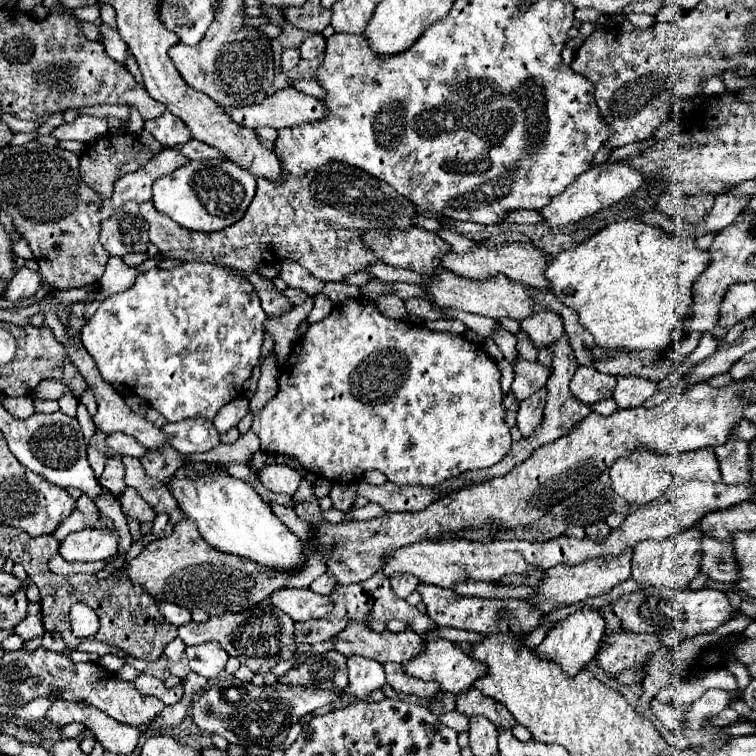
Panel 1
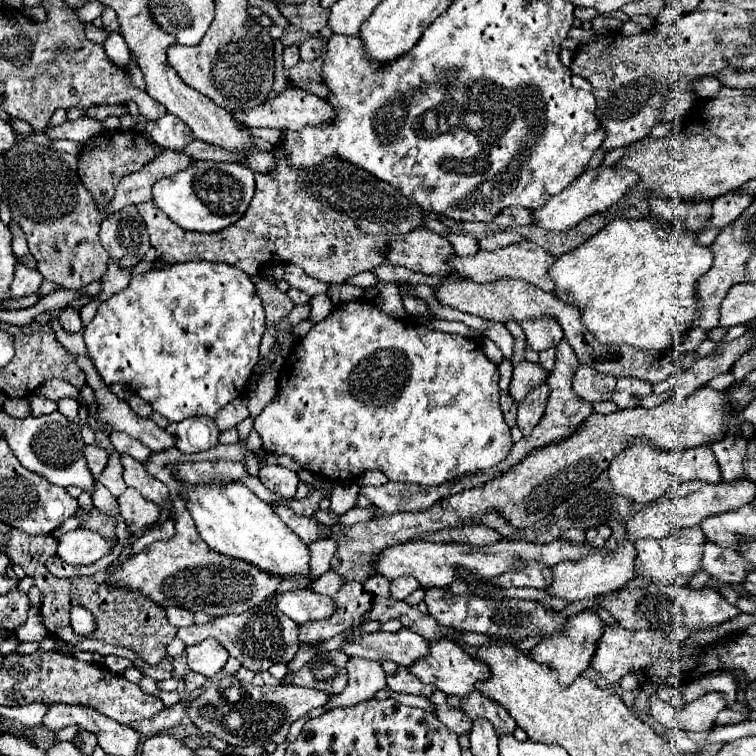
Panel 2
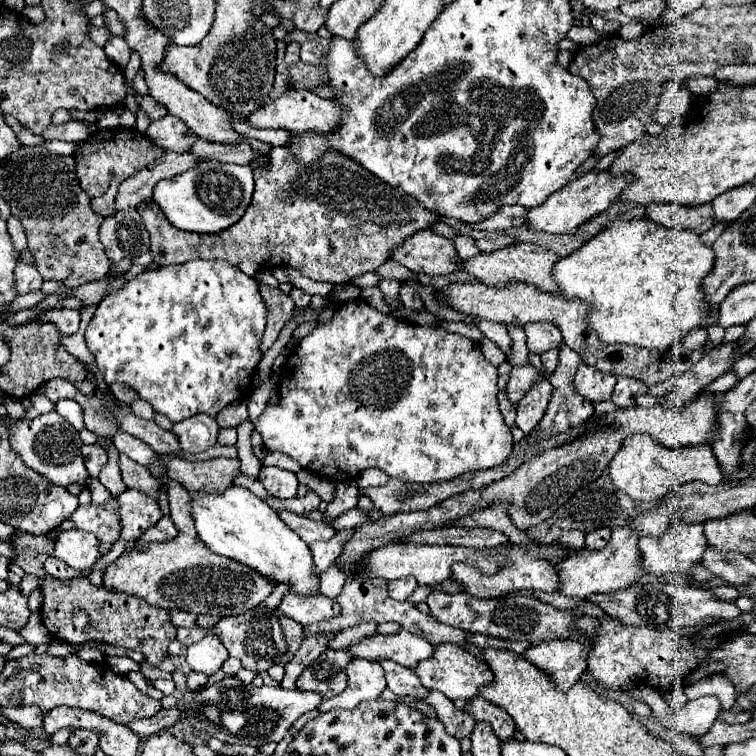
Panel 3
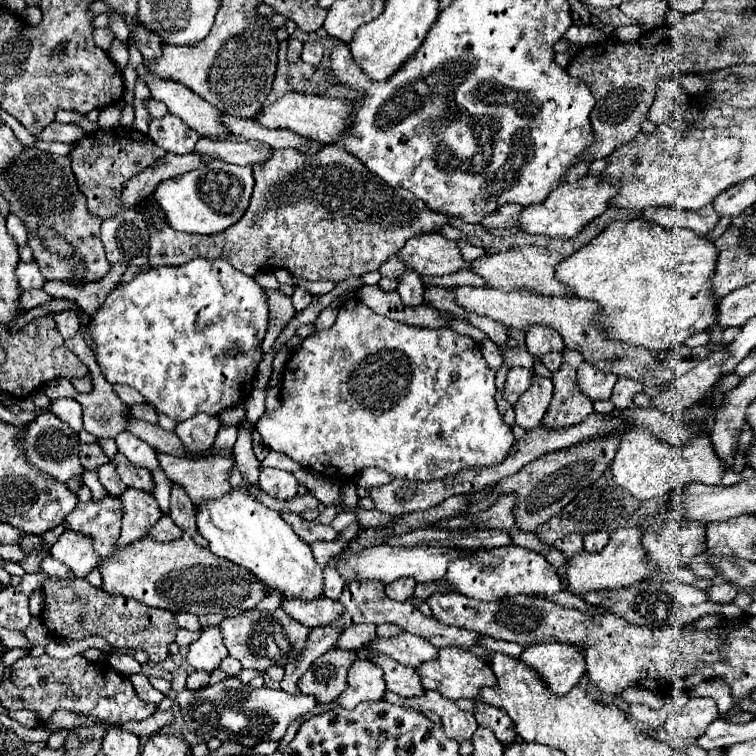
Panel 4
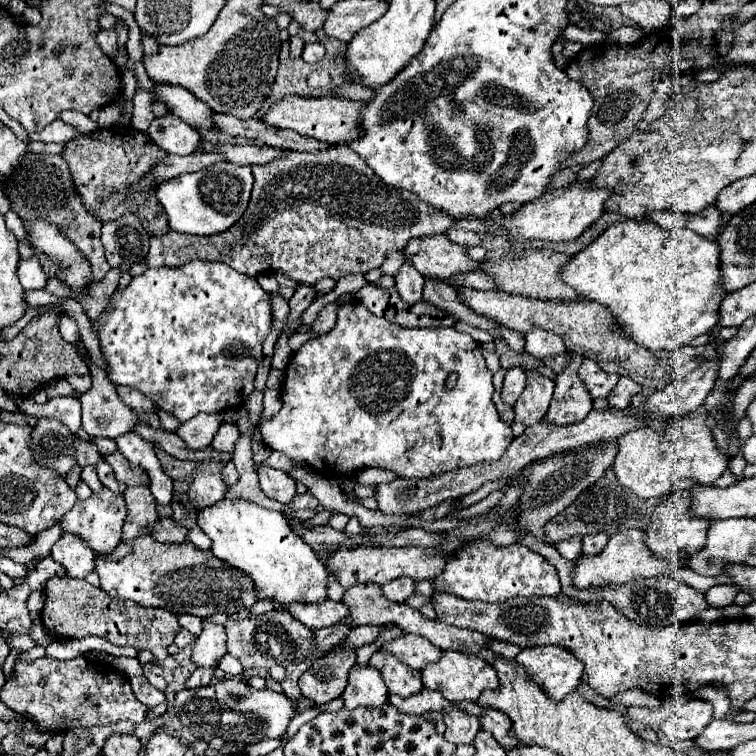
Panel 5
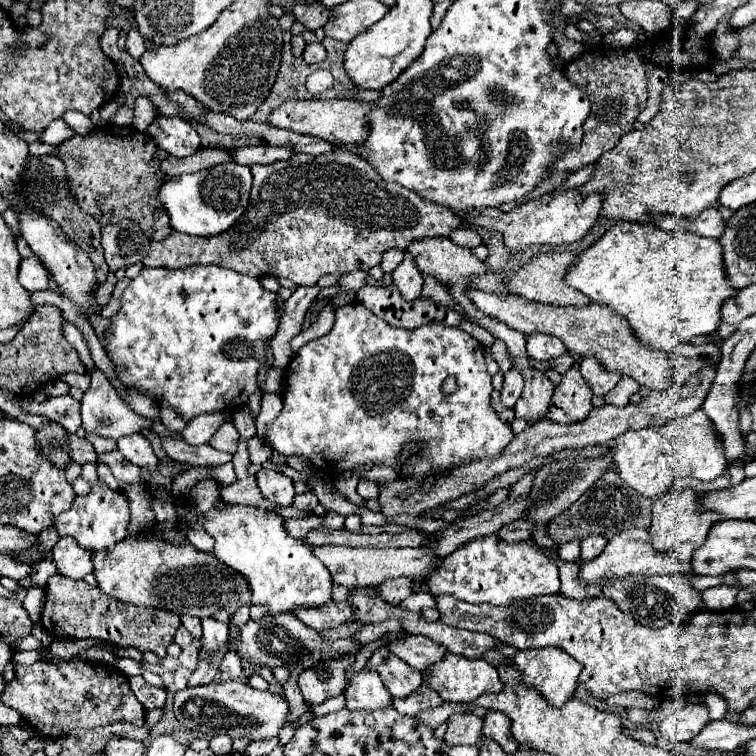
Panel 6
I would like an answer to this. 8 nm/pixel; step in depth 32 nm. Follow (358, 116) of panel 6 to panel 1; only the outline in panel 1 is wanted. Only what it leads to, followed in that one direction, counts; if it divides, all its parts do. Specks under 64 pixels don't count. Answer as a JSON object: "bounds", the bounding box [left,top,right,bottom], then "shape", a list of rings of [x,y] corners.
{"bounds":[224,86,324,130],"shape":[[[286,86],[272,96],[266,96],[260,104],[224,108],[224,114],[228,114],[230,120],[242,128],[272,126],[278,130],[320,120],[324,116],[324,106],[320,100]]]}

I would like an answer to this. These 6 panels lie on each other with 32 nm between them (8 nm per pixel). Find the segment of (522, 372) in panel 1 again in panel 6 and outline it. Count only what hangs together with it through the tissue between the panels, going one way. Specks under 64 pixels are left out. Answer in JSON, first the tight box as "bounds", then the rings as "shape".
{"bounds":[502,368,524,408],"shape":[[[516,368],[508,370],[504,374],[504,388],[502,388],[502,404],[508,408],[514,408],[516,400],[520,398],[524,388],[524,376],[520,376],[520,372],[516,372]]]}

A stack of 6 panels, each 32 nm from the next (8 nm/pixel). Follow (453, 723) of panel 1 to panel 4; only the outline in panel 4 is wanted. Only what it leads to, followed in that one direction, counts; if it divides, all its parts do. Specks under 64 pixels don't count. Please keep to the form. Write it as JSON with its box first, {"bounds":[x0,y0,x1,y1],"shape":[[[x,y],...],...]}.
{"bounds":[384,692,478,742],"shape":[[[386,692],[384,700],[394,702],[394,704],[402,704],[402,706],[418,710],[418,712],[422,712],[422,710],[436,712],[440,716],[442,724],[444,724],[446,736],[454,738],[456,742],[470,740],[472,734],[478,728],[478,722],[474,720],[474,716],[470,712],[460,710],[454,702],[440,696],[440,692],[426,692],[420,698],[400,698],[400,696],[392,694],[392,692]]]}

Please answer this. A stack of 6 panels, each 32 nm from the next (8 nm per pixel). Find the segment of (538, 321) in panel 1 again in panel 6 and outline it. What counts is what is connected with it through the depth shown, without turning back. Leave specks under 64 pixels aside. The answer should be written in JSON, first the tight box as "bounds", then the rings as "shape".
{"bounds":[526,332,566,360],"shape":[[[534,332],[532,336],[526,336],[526,350],[528,356],[536,360],[550,360],[566,352],[564,342],[556,336],[544,336],[542,332]]]}

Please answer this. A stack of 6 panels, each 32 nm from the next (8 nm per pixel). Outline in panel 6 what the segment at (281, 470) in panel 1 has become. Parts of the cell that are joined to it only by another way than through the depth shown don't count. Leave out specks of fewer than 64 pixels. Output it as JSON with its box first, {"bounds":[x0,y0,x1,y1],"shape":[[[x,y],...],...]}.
{"bounds":[256,468,294,506],"shape":[[[262,468],[258,474],[256,474],[256,480],[258,480],[258,486],[262,490],[262,496],[280,504],[280,506],[290,506],[292,500],[294,500],[294,482],[284,476],[282,472],[278,470],[268,470],[268,468]]]}

